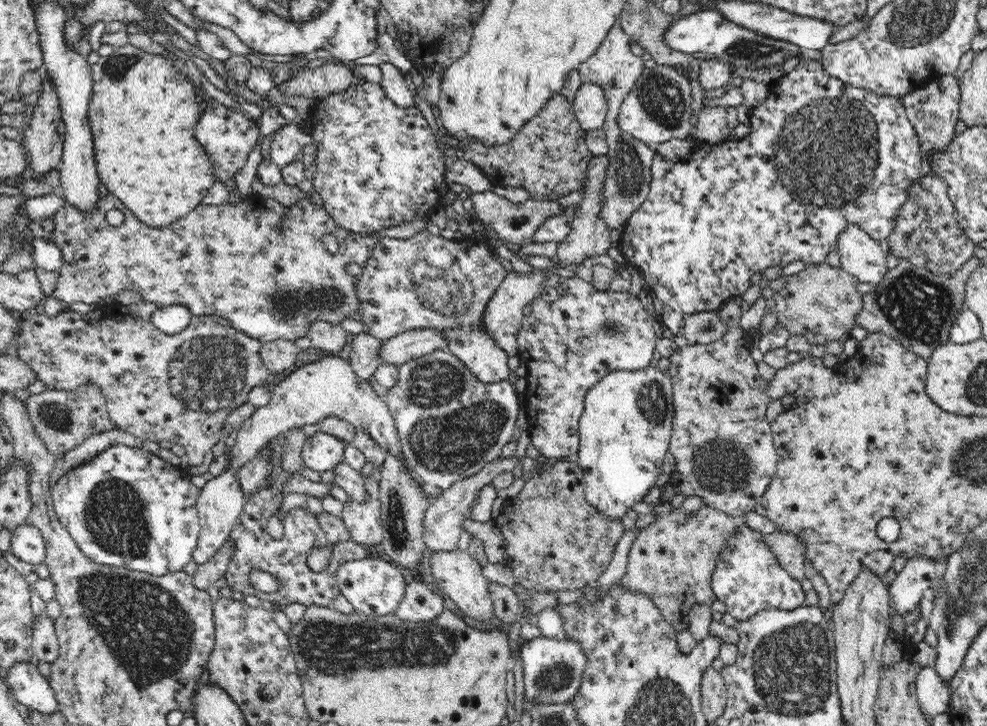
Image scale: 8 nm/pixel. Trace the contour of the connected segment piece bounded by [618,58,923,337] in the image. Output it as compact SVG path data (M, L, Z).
M801 58L800 66L797 69L794 69L791 73L788 73L785 77L782 77L781 79L774 82L774 84L772 83L772 85L769 86L769 97L760 106L758 106L758 108L750 109L749 115L750 128L748 128L748 134L746 134L743 139L728 139L718 145L711 145L710 143L701 142L692 150L692 154L690 154L690 158L688 158L688 160L682 160L678 162L666 160L664 157L662 157L662 155L655 153L651 166L651 183L649 186L649 195L644 201L644 204L642 204L642 206L636 209L636 212L632 214L632 218L628 220L628 223L626 223L626 226L622 230L621 240L619 242L618 248L620 251L624 252L624 255L626 256L626 262L631 266L636 267L640 272L643 273L645 286L649 292L649 295L652 297L655 313L660 316L660 323L663 324L663 326L668 327L669 330L672 331L674 337L683 335L686 316L704 311L718 311L720 306L724 304L724 301L730 299L730 296L738 298L738 296L742 295L743 292L746 292L751 286L753 286L749 283L750 277L753 274L770 269L771 266L790 264L790 262L794 262L794 260L802 260L802 262L807 264L822 264L822 262L826 260L828 254L830 252L834 252L837 248L839 235L851 225L860 227L860 229L864 230L864 232L872 237L873 240L876 240L880 244L884 244L895 230L895 218L899 212L899 209L906 203L906 200L908 200L908 188L912 186L912 182L914 182L914 180L918 180L918 178L920 178L920 174L923 170L922 151L920 151L921 144L918 140L918 135L916 135L916 131L914 130L914 127L908 118L904 105L901 103L901 99L893 96L878 95L868 89L856 88L846 84L845 82L842 82L841 80L838 80L837 78L832 78L831 76L828 76L828 73L824 70L820 60L816 61L812 59L809 60Z

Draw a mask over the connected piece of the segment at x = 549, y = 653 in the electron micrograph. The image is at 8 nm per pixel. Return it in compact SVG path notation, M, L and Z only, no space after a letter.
M539 636L525 641L521 646L525 699L530 703L566 704L578 695L582 674L586 670L586 654L580 643L570 639L554 639Z

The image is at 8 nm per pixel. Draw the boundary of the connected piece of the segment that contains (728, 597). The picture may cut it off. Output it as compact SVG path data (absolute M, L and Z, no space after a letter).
M737 523L734 536L728 540L728 546L718 554L716 570L712 574L712 591L717 600L724 602L727 612L732 614L739 622L754 616L758 611L767 608L792 610L804 605L805 593L802 591L800 581L794 580L787 570L784 570L776 560L768 544L763 541L761 532L748 528L745 523Z

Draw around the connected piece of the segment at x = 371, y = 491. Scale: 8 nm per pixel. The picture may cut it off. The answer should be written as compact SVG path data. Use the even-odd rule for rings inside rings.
M372 476L365 477L364 489L367 491L367 502L360 504L349 499L343 506L341 519L352 541L372 548L383 540L379 483Z

